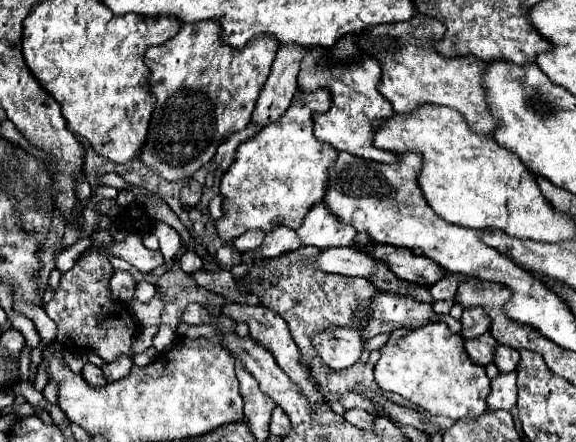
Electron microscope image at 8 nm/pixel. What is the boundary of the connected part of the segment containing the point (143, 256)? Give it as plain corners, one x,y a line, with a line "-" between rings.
130,233
124,241
112,241
106,251
110,251
112,255
128,261
130,265
134,265
138,271
142,273
150,273
152,269
164,265
164,257
160,250
149,250
143,246
142,239
136,233

